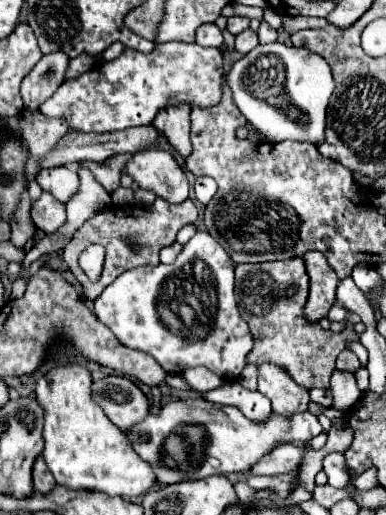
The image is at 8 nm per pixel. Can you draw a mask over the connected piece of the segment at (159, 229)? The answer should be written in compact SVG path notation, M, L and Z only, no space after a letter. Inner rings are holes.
M156 199L152 205L148 207L140 207L140 205L126 205L126 207L110 207L106 211L96 213L92 219L88 219L72 237L72 241L64 247L64 263L68 265L68 269L74 273L74 277L78 279L78 283L84 287L84 295L86 299L94 301L100 297L100 293L124 271L132 269L132 267L140 267L140 265L158 265L160 259L160 251L168 245L172 245L176 241L176 233L188 225L194 223L198 217L194 203L188 199L182 205L170 205L164 199ZM90 243L98 243L106 247L106 261L104 261L104 271L98 283L92 283L82 269L76 263L76 257L82 249L86 249Z

